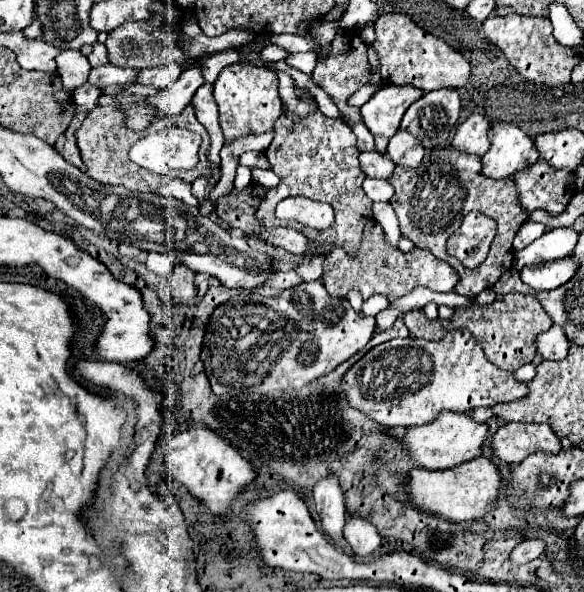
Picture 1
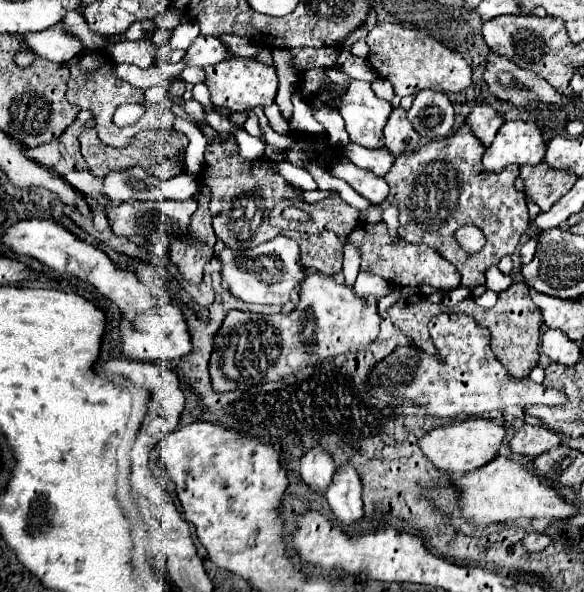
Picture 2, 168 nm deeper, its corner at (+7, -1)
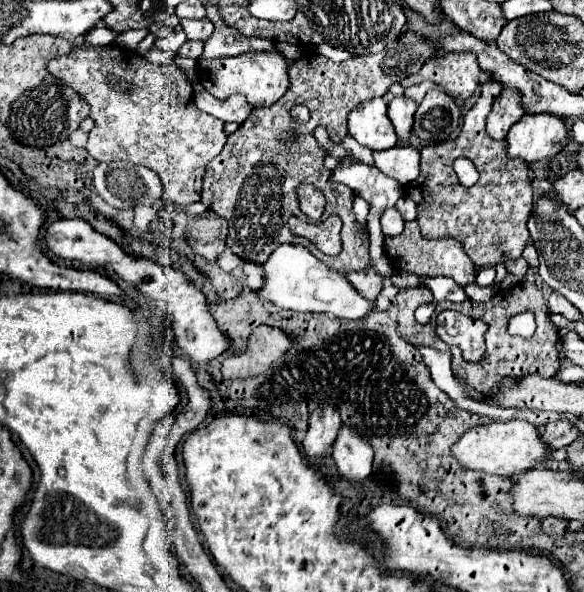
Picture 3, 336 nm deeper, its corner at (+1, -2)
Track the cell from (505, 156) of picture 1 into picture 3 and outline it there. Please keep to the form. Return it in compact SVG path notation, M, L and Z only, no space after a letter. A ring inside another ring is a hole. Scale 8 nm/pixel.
M550 113L524 115L508 133L508 155L526 163L550 161L568 145L568 127Z

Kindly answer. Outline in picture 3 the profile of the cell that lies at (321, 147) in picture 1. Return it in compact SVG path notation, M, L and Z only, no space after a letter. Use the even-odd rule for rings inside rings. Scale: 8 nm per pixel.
M332 215L320 225L310 225L302 223L298 217L290 217L288 221L290 231L298 237L306 237L310 243L314 243L324 255L338 255L342 251L342 241L340 241L340 229L342 221Z

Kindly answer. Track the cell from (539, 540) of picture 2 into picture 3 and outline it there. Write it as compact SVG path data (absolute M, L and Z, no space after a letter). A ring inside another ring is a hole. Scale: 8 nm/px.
M546 517L546 519L542 521L544 533L548 533L548 535L552 535L552 537L564 535L564 533L566 533L566 525L568 525L568 521L566 521L566 519L558 519L558 517Z

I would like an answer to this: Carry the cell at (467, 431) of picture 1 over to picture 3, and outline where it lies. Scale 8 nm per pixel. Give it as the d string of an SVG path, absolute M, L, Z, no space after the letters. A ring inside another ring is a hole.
M514 419L506 423L488 423L488 425L472 427L452 447L452 455L466 469L484 471L484 473L500 475L500 477L514 477L514 475L522 475L534 467L544 465L550 459L550 447L542 441L542 435L536 425Z

